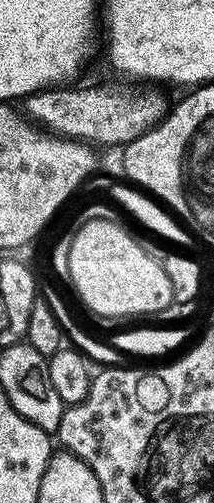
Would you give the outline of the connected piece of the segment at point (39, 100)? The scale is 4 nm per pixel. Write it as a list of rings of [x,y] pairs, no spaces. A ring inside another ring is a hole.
[[[139,84],[125,91],[123,94],[100,90],[97,86],[87,88],[69,88],[67,90],[52,90],[46,88],[37,91],[36,94],[26,94],[23,99],[24,117],[38,127],[44,128],[50,134],[59,134],[63,138],[71,138],[78,141],[90,142],[96,145],[124,146],[133,142],[139,136],[146,134],[153,126],[156,126],[170,111],[170,101],[165,100],[162,90],[157,86]]]

